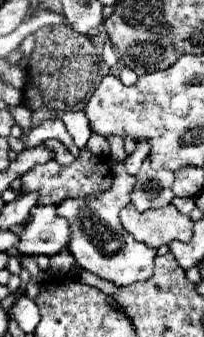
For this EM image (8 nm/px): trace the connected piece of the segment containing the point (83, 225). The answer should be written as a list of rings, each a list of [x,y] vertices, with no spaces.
[[[118,161],[114,163],[114,185],[110,191],[102,193],[100,197],[84,197],[84,199],[66,199],[58,205],[58,215],[66,217],[70,223],[72,239],[70,239],[70,253],[74,255],[76,263],[96,273],[100,279],[106,279],[118,287],[126,287],[136,281],[146,281],[152,277],[156,249],[146,247],[144,243],[136,241],[128,231],[124,231],[120,223],[120,211],[130,203],[130,191],[134,189],[136,177],[126,171],[124,165]]]

